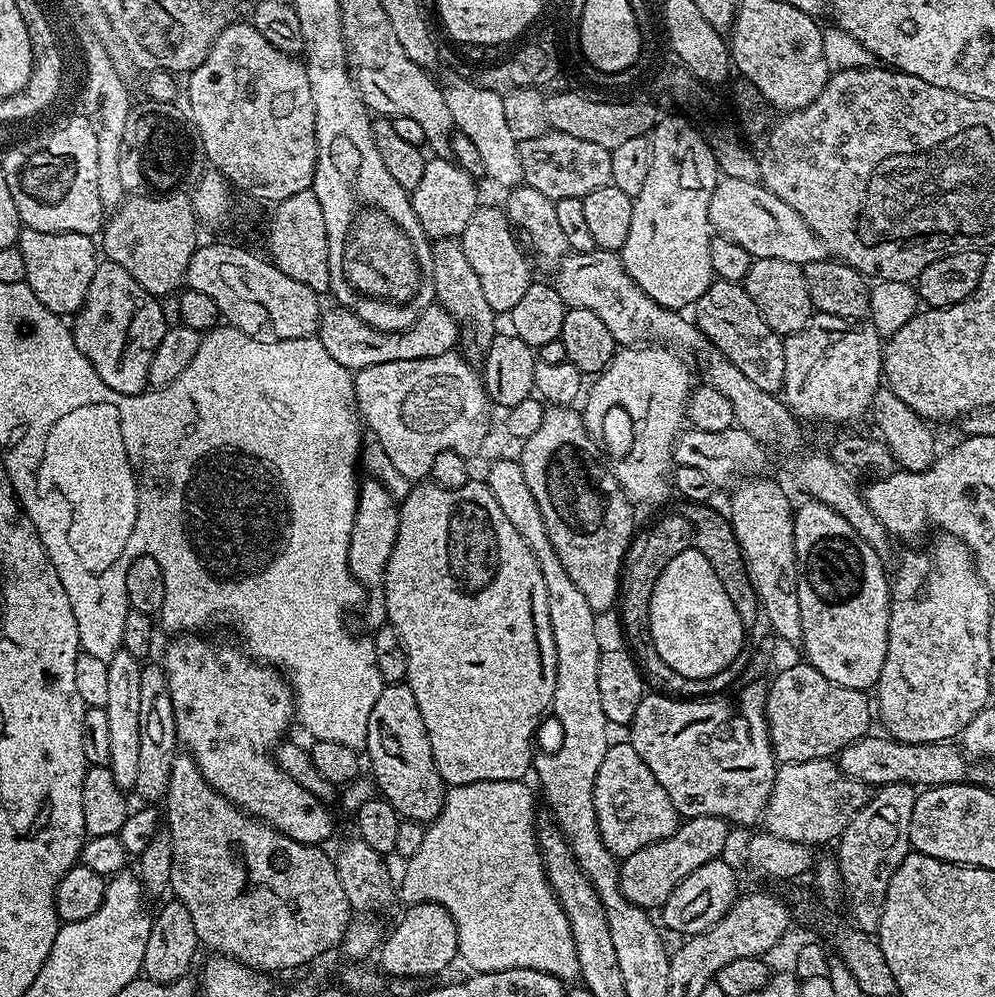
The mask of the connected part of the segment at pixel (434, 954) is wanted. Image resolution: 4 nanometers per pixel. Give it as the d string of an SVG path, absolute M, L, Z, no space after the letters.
M414 904L403 910L404 917L389 936L387 933L378 952L379 967L385 973L388 971L392 976L436 976L452 963L457 963L458 934L454 920L441 904Z

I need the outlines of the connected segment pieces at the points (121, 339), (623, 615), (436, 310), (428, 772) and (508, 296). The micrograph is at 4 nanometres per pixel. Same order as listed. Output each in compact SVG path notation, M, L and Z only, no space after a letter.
M109 259L97 263L84 305L75 313L70 327L78 350L86 354L90 366L98 370L98 378L102 378L110 390L137 396L149 387L148 375L154 350L158 350L158 342L162 342L170 327L169 321L160 317L160 304L161 301L142 290L122 266Z
M661 515L655 521L660 528L652 526L650 528L649 537L645 537L641 531L637 531L640 540L632 537L632 541L636 543L636 548L632 549L632 556L626 554L624 559L628 564L632 564L632 568L636 568L636 560L640 560L640 564L644 564L644 572L625 572L620 570L620 594L618 597L618 612L620 608L620 628L624 631L623 643L626 645L627 651L631 652L636 659L636 664L644 673L649 681L652 680L656 684L661 684L665 693L671 694L676 698L708 698L713 695L714 689L709 684L688 684L688 678L682 674L678 674L674 670L670 670L670 666L666 666L666 662L662 662L659 654L654 654L654 638L646 636L646 632L650 632L650 598L654 586L658 582L658 578L662 574L662 570L666 570L664 563L664 544L668 544L668 536L678 536L682 527L675 520L668 520L665 515Z
M332 306L329 312L327 309L321 315L318 338L334 362L349 370L359 370L382 362L438 358L457 347L458 325L445 308L433 306L420 313L411 328L405 328L402 332L383 332L362 322L362 318L358 318L349 308Z
M408 683L385 684L382 694L378 694L378 702L374 702L374 710L370 710L366 760L372 763L372 776L380 787L379 795L394 806L401 818L417 820L427 826L440 817L446 785L438 774L438 766L434 766L430 738L414 690L410 690Z
M500 206L477 207L470 222L466 222L466 230L458 239L462 250L466 250L470 267L473 268L474 274L478 274L478 282L493 312L497 314L511 312L521 301L522 294L526 293L527 288L534 283L534 276L527 258L524 257L525 249L508 220L508 213Z

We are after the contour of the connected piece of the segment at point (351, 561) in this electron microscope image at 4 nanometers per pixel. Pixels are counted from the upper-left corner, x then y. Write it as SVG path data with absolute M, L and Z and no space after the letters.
M368 480L365 484L363 481L356 497L356 517L348 551L348 569L361 589L383 589L384 571L394 550L394 542L398 538L399 521L400 509L397 501L392 501L391 494L376 480Z

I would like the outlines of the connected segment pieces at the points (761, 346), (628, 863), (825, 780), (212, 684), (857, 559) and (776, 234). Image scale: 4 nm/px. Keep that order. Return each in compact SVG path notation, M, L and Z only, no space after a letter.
M713 279L706 294L696 300L694 311L694 323L700 333L707 336L715 348L722 350L724 357L734 362L734 366L738 366L738 370L754 382L754 386L773 394L783 389L786 378L785 337L770 330L766 318L762 318L758 306L754 306L754 298L750 298L743 283Z
M693 816L685 819L670 838L642 846L642 850L634 850L634 854L619 861L622 894L634 906L645 910L659 909L666 898L670 898L674 886L686 878L686 874L694 874L698 866L706 866L706 862L719 860L725 855L728 831L728 821L717 816Z
M831 759L780 764L776 769L772 793L764 808L762 824L772 836L817 846L840 837L854 814L862 810L869 795L866 785L845 776Z
M180 634L168 644L168 649L164 652L164 660L162 659L162 667L166 674L166 686L170 686L170 702L174 702L174 722L178 730L178 738L180 744L185 748L187 755L194 758L194 762L198 766L198 770L202 770L202 778L206 778L206 782L210 782L210 786L214 786L214 790L218 790L220 796L225 796L231 804L241 808L242 811L250 816L255 816L263 824L268 824L274 830L278 830L283 836L294 838L294 842L302 842L303 844L323 845L323 840L328 840L332 836L332 812L328 809L329 805L323 800L319 800L314 794L310 794L310 790L302 790L302 786L298 786L298 782L294 782L284 773L284 771L276 765L276 757L273 749L276 745L285 739L284 736L288 732L288 727L294 724L296 715L296 698L292 694L292 685L288 683L283 671L277 670L263 662L257 662L253 657L249 656L247 651L235 648L232 644L211 644L208 640L203 640L200 634Z
M809 499L808 504L804 504L795 509L792 521L794 522L794 550L796 551L796 571L798 573L798 610L802 614L802 649L806 655L807 663L813 664L823 676L830 678L830 682L838 682L838 686L847 688L858 688L861 690L871 689L882 674L882 662L886 662L886 646L888 645L888 627L890 626L890 602L892 593L890 591L890 580L886 575L884 577L885 561L879 556L871 546L862 542L858 534L854 534L854 526L842 518L830 506L819 504L816 500Z
M721 177L710 198L708 217L719 235L738 242L753 259L770 258L801 266L827 259L825 244L806 225L806 220L759 181Z

